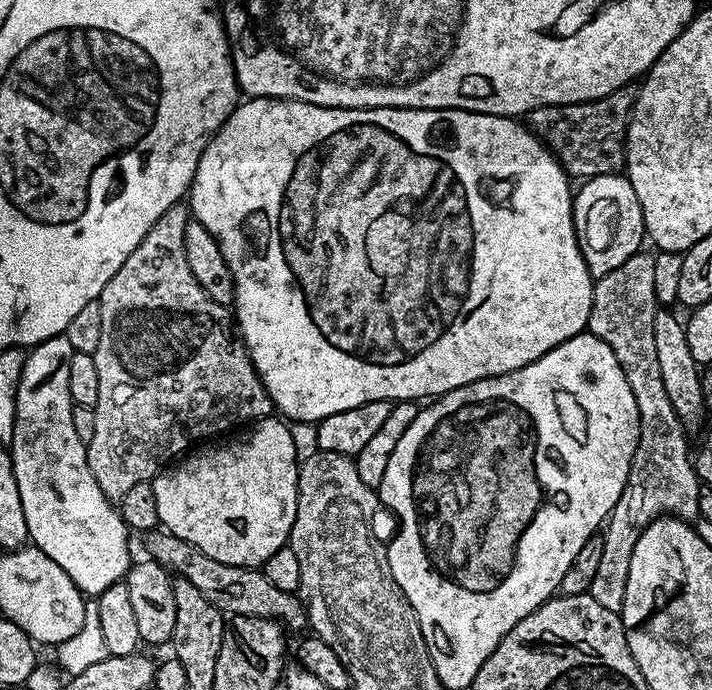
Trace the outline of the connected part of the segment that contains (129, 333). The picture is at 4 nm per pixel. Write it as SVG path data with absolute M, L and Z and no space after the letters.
M183 203L170 206L170 210L166 210L166 214L162 214L162 218L154 222L154 226L150 226L150 234L146 234L142 242L138 242L138 250L134 250L134 254L130 254L130 258L122 262L122 270L118 270L118 274L114 274L114 278L106 282L99 298L102 310L102 339L98 342L98 350L92 353L94 367L98 369L98 402L94 414L94 438L90 438L87 444L88 461L90 474L94 474L98 486L102 486L102 494L106 494L106 498L113 502L120 501L122 494L127 494L137 482L155 481L158 473L180 458L191 444L199 445L201 442L223 437L241 426L248 426L257 420L271 417L269 415L273 415L274 412L272 399L268 397L266 386L260 380L255 366L252 365L252 359L248 357L243 343L234 335L234 324L230 319L229 309L223 304L214 302L210 294L202 290L202 286L198 284L198 278L194 278L194 273L186 262L186 226L189 219L189 209Z

